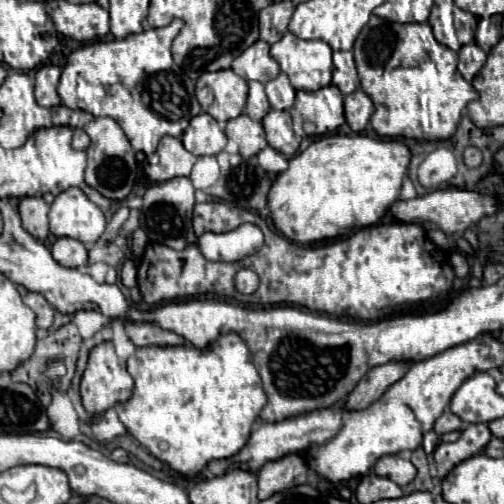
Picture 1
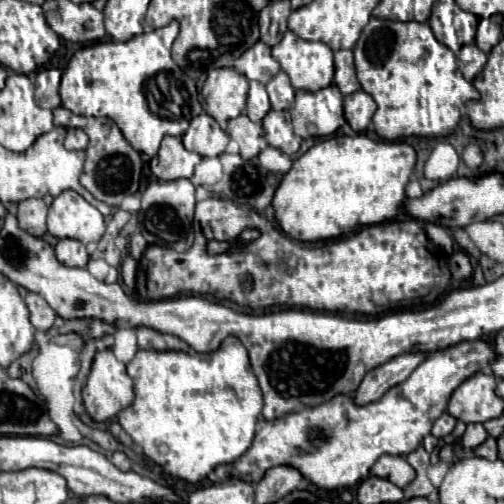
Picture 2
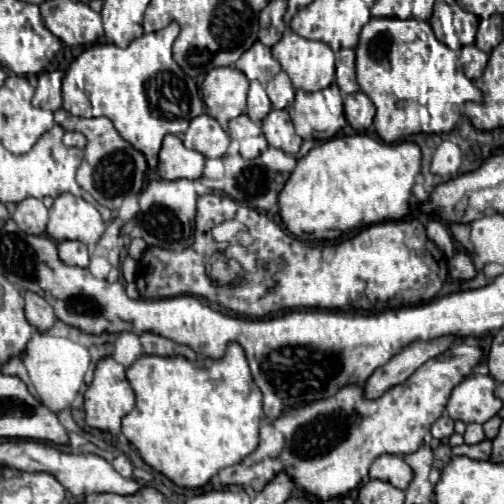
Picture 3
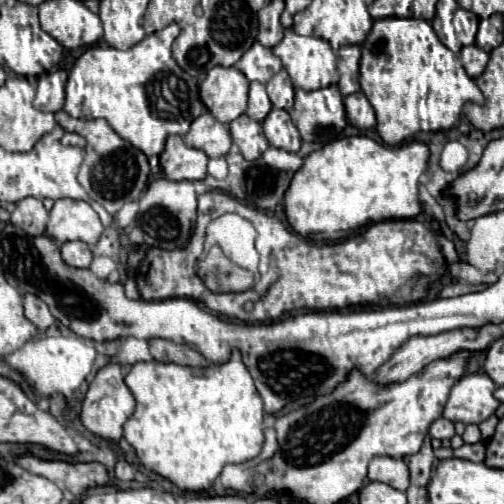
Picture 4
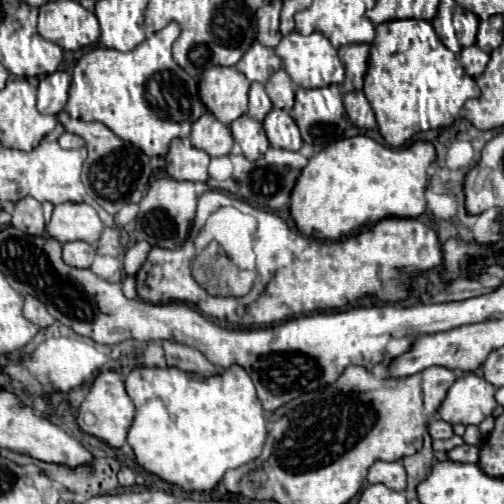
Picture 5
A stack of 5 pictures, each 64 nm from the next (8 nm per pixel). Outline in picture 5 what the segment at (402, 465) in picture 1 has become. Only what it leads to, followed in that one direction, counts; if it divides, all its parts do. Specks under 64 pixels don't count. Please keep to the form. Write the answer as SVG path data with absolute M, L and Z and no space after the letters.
M374 462L368 470L368 482L370 484L384 484L392 490L404 490L406 488L406 470L402 462Z

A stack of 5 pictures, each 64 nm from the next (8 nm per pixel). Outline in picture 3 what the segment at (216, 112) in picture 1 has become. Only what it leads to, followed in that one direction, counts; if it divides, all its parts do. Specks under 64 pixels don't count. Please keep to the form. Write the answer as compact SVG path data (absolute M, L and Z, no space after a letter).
M212 68L202 82L206 114L216 118L222 128L246 108L248 78L238 68Z

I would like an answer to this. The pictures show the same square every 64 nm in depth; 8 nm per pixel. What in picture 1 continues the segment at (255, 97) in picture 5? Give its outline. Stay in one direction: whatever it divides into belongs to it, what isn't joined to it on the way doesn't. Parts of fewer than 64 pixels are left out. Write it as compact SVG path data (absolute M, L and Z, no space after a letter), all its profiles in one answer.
M248 82L248 102L246 102L246 114L252 118L252 120L262 120L268 110L270 110L270 102L266 98L266 92L264 92L264 84L260 82Z

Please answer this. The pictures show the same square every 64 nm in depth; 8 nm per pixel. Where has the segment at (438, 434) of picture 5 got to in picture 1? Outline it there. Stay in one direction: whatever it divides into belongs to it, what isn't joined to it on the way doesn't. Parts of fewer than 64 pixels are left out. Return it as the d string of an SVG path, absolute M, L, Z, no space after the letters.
M446 408L434 424L434 432L440 434L440 436L446 434L446 432L452 432L452 430L462 430L462 428L464 428L464 422L450 408Z

